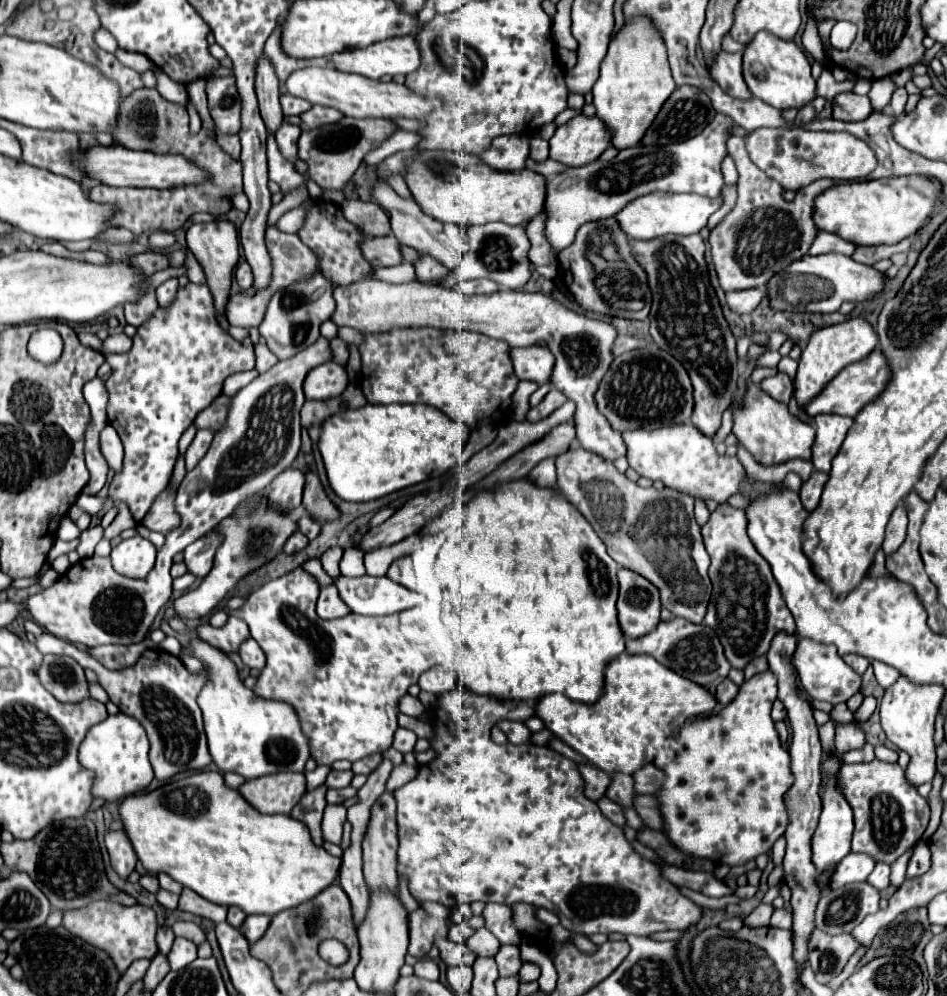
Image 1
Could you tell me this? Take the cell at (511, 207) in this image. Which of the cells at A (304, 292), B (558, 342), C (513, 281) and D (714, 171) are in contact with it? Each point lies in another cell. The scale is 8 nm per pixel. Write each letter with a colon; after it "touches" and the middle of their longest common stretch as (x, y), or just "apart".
A: apart
B: apart
C: touches (504, 223)
D: touches (545, 194)

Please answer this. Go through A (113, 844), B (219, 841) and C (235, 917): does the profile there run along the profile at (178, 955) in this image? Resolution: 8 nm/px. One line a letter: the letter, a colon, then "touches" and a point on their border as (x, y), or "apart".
A: apart
B: apart
C: apart

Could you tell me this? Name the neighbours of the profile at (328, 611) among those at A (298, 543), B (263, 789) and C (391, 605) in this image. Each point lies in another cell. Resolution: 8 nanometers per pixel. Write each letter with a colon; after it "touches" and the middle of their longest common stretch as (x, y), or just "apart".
A: apart
B: apart
C: touches (342, 599)

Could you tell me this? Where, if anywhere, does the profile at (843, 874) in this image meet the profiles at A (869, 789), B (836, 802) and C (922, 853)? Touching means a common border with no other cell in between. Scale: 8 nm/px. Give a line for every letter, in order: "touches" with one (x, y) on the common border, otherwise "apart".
A: touches (865, 854)
B: touches (841, 859)
C: apart

